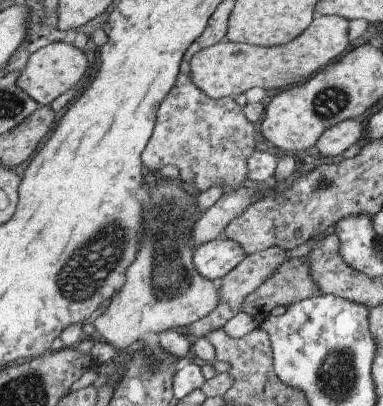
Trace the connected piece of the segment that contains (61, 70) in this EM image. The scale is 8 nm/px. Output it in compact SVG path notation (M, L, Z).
M53 43L30 55L26 67L18 77L17 87L34 99L40 107L50 106L60 95L84 80L86 73L90 73L86 69L88 59L84 51L76 49L72 44Z

